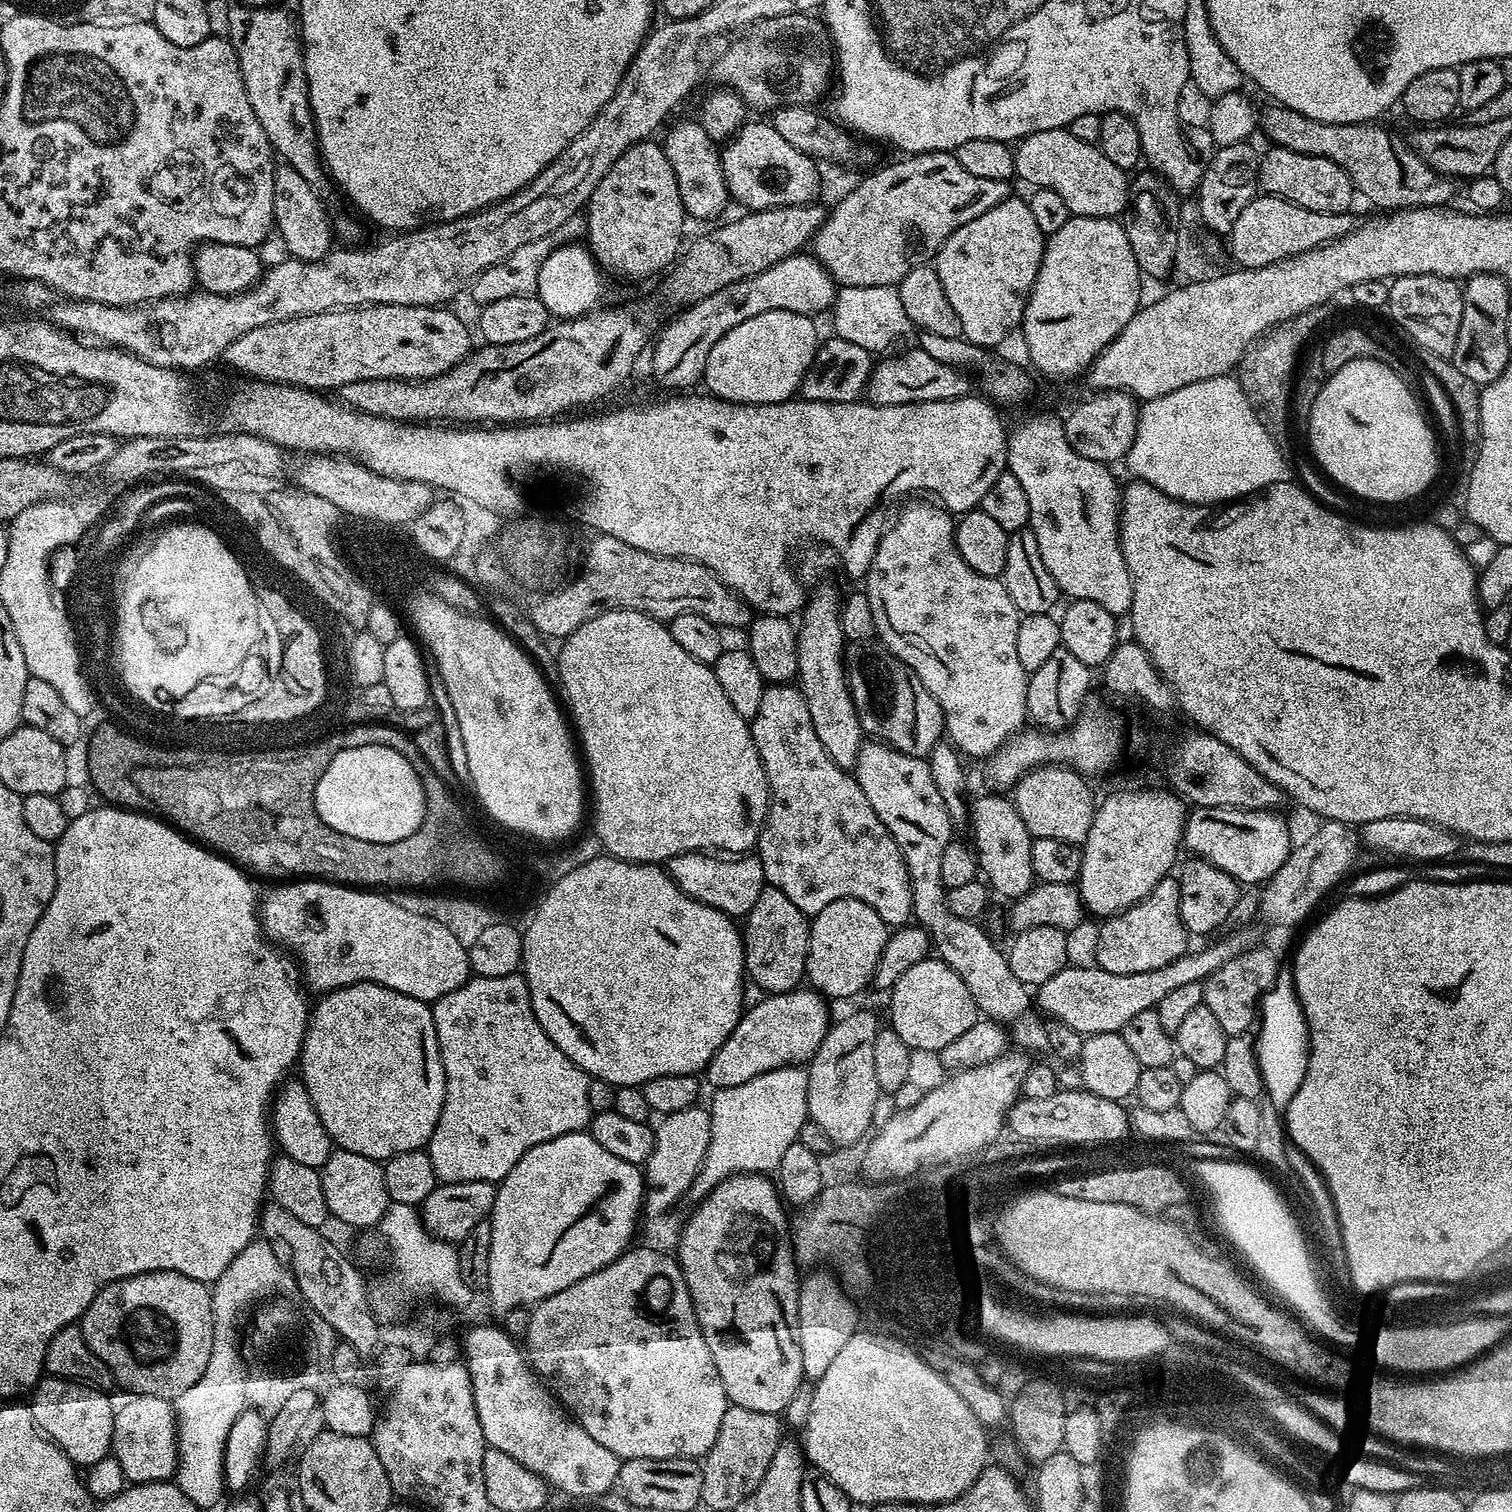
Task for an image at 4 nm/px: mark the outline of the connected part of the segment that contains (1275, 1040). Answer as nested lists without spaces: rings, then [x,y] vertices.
[[[1281,965],[1277,969],[1271,990],[1261,997],[1261,1022],[1260,1036],[1257,1035],[1256,1041],[1265,1095],[1277,1109],[1284,1110],[1297,1093],[1308,1068],[1308,1027],[1305,1025],[1304,1011],[1300,1008],[1293,972],[1289,965]]]

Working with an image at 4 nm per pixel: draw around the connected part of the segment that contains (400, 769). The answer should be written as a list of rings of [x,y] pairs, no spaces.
[[[360,748],[360,752],[344,752],[344,756],[328,768],[328,776],[324,776],[320,784],[320,809],[335,829],[352,832],[350,838],[364,836],[366,842],[390,843],[409,837],[422,826],[427,802],[419,776],[412,776],[412,768],[408,768],[396,752],[384,752],[384,748]]]

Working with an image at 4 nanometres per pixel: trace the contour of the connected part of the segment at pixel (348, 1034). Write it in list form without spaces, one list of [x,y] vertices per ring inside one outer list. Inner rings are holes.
[[[347,984],[344,988],[333,988],[332,991],[323,993],[317,1000],[320,1001],[317,1004],[315,1001],[304,1042],[300,1046],[298,1076],[310,1094],[310,1102],[314,1102],[314,1110],[318,1110],[318,1118],[322,1118],[322,1126],[326,1126],[326,1134],[330,1134],[333,1145],[350,1150],[354,1154],[362,1154],[362,1158],[381,1162],[394,1154],[406,1154],[406,1150],[424,1148],[434,1134],[434,1126],[442,1114],[446,1098],[446,1074],[442,1066],[431,1007],[423,1000],[410,998],[410,994],[390,990],[381,984]]]

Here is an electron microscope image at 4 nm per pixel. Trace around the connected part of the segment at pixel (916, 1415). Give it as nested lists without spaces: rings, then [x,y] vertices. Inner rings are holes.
[[[872,1330],[857,1331],[856,1335],[850,1338],[850,1342],[846,1342],[846,1346],[842,1346],[840,1353],[834,1357],[834,1362],[830,1362],[826,1374],[822,1374],[822,1378],[815,1381],[814,1384],[809,1420],[802,1429],[802,1435],[804,1435],[802,1447],[807,1463],[815,1471],[826,1474],[826,1478],[830,1478],[830,1482],[834,1482],[834,1486],[838,1486],[838,1490],[845,1492],[848,1499],[856,1506],[860,1506],[860,1504],[869,1504],[869,1506],[878,1504],[944,1504],[947,1500],[957,1500],[979,1478],[982,1470],[989,1463],[987,1436],[989,1433],[986,1428],[980,1424],[973,1411],[970,1410],[969,1406],[966,1406],[961,1395],[949,1385],[943,1374],[933,1369],[923,1355],[919,1356],[914,1349],[907,1348],[903,1342],[905,1342],[903,1339],[877,1334]]]

